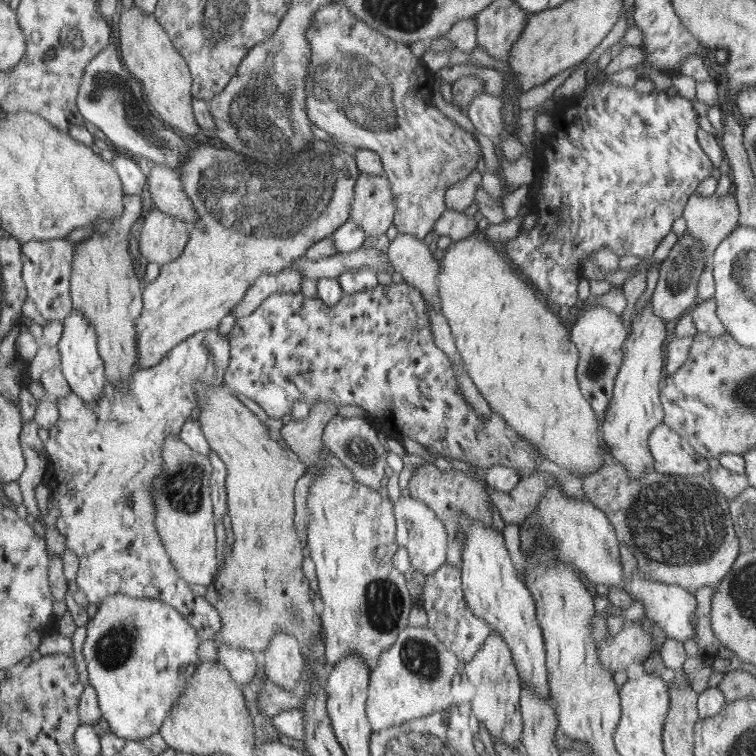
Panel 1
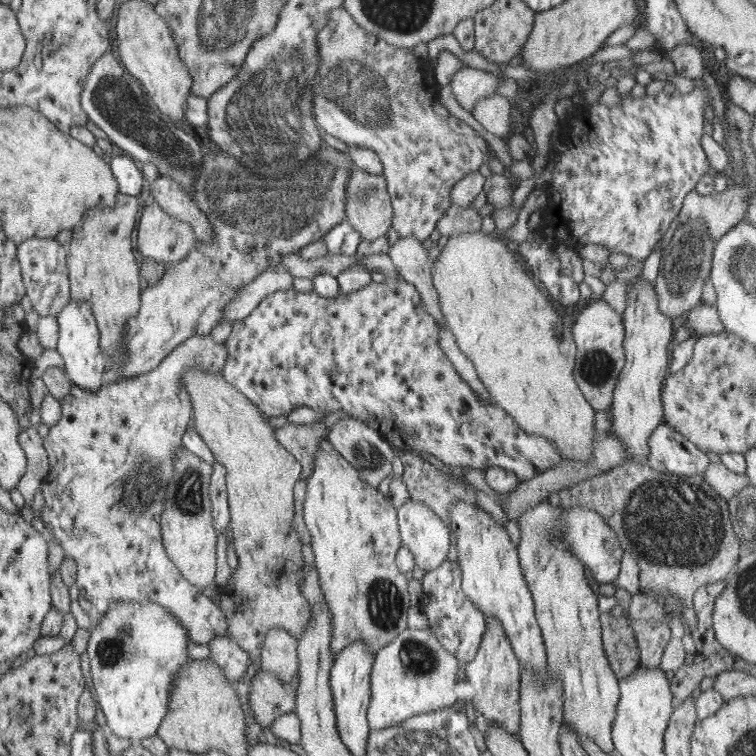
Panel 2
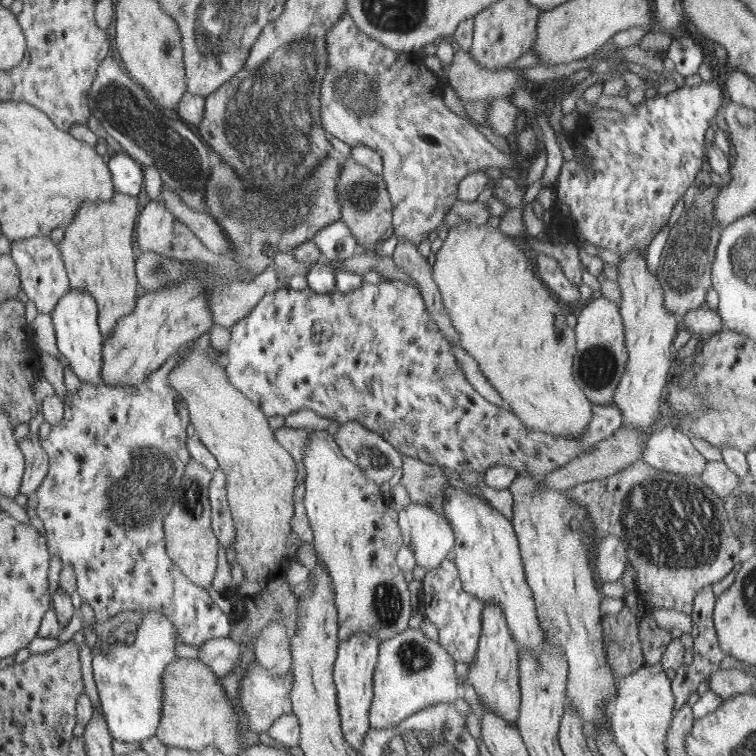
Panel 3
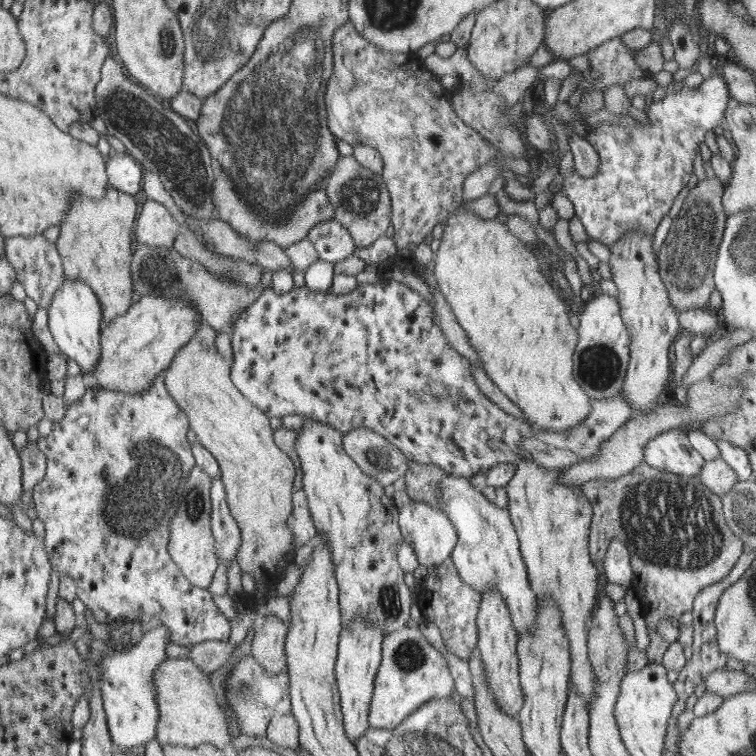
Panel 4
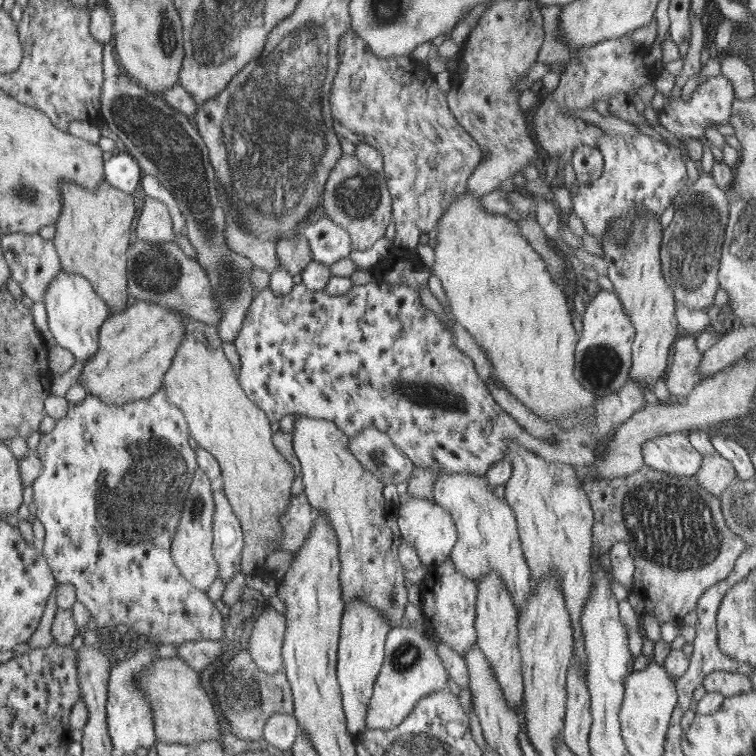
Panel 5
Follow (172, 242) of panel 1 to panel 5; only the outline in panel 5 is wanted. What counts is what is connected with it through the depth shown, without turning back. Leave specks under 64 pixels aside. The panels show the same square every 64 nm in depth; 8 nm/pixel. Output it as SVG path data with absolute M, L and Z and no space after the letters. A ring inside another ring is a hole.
M145 196L138 211L136 235L139 241L163 243L173 240L173 222L169 222L167 206L160 200Z

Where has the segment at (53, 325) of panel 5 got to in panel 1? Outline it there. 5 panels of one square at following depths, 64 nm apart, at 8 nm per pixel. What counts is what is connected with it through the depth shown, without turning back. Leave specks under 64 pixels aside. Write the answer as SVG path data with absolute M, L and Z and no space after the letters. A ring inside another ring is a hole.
M72 309L71 314L62 322L61 338L56 346L59 356L58 368L69 389L88 405L93 406L106 386L103 380L104 360L99 356L95 329L89 325L89 320L83 314Z

